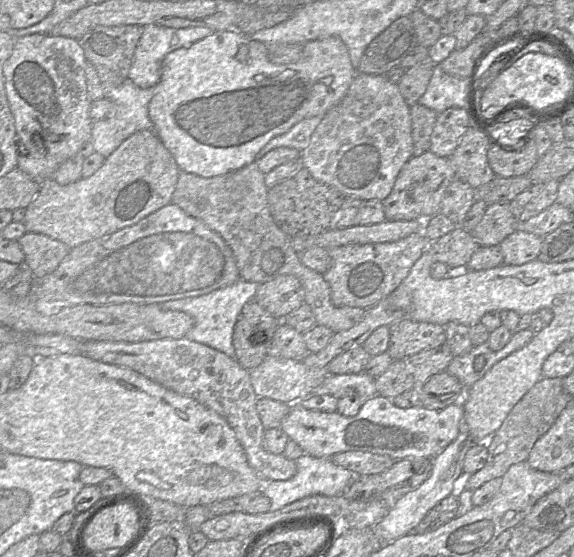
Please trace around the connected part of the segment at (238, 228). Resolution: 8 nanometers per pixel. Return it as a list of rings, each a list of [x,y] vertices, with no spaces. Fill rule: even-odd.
[[[256,162],[238,170],[208,178],[180,171],[172,202],[222,237],[233,252],[240,279],[261,284],[281,275],[295,276],[301,282],[305,292],[304,302],[310,306],[317,324],[328,327],[334,333],[352,328],[362,320],[366,309],[335,306],[331,301],[330,286],[323,276],[301,263],[292,246],[292,238],[285,234],[272,218],[267,199],[268,188],[265,185],[264,177],[265,174],[260,171]]]

